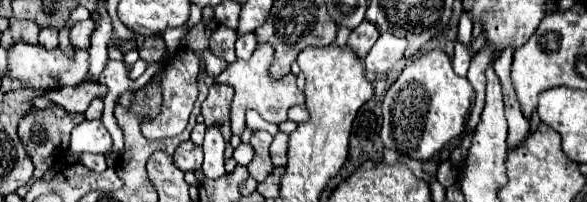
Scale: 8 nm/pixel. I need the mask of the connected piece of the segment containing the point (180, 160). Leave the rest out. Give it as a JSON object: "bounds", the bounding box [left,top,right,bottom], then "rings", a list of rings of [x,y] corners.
{"bounds":[173,140,203,172],"rings":[[[189,140],[189,142],[183,142],[183,144],[177,148],[173,160],[175,160],[175,166],[177,166],[179,170],[183,170],[183,172],[195,170],[195,168],[201,168],[203,150],[201,150],[201,146],[197,146],[197,144],[193,144],[193,142]]]}

